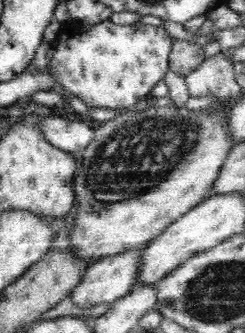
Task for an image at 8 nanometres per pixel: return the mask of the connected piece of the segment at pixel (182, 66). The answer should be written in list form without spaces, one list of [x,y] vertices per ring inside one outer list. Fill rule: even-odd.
[[[171,37],[171,41],[172,48],[167,63],[172,71],[186,76],[202,64],[205,54],[198,43],[176,37]]]

